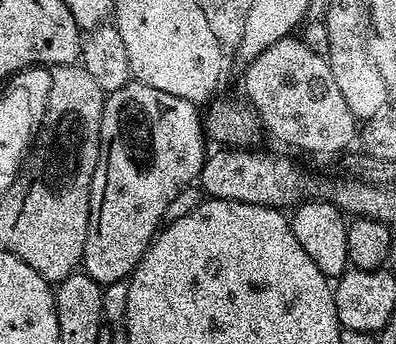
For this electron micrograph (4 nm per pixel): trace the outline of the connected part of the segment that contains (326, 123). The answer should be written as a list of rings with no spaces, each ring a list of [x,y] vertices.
[[[288,37],[277,41],[248,62],[245,69],[245,99],[258,115],[267,135],[269,133],[299,151],[312,151],[315,155],[338,156],[352,146],[350,143],[354,139],[356,142],[357,120],[349,105],[345,105],[337,81],[333,81],[330,62],[313,53],[302,38]]]

